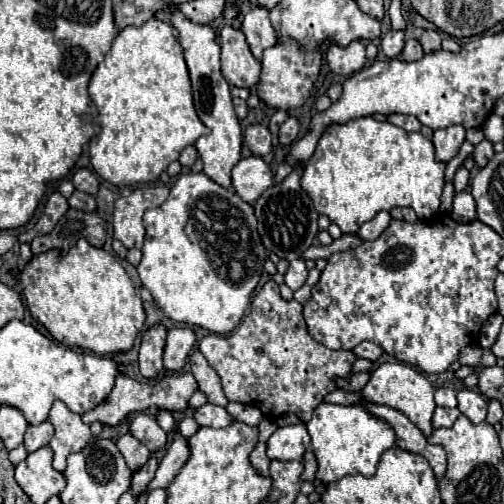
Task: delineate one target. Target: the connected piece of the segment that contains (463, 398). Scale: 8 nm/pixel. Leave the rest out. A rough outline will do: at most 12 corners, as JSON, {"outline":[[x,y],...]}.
{"outline":[[471,389],[457,393],[457,409],[481,423],[487,415],[487,399]]}

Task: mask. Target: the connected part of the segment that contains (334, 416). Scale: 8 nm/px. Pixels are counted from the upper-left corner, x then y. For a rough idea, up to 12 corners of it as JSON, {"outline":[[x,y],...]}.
{"outline":[[321,403],[307,423],[317,479],[371,477],[393,429],[361,405]]}

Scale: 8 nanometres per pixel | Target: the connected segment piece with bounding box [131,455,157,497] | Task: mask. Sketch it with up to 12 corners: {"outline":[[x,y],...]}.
{"outline":[[151,455],[131,479],[133,497],[145,493],[155,477],[157,461]]}

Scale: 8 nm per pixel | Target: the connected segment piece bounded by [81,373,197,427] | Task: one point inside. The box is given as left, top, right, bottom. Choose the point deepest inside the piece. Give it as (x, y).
(128, 396)

